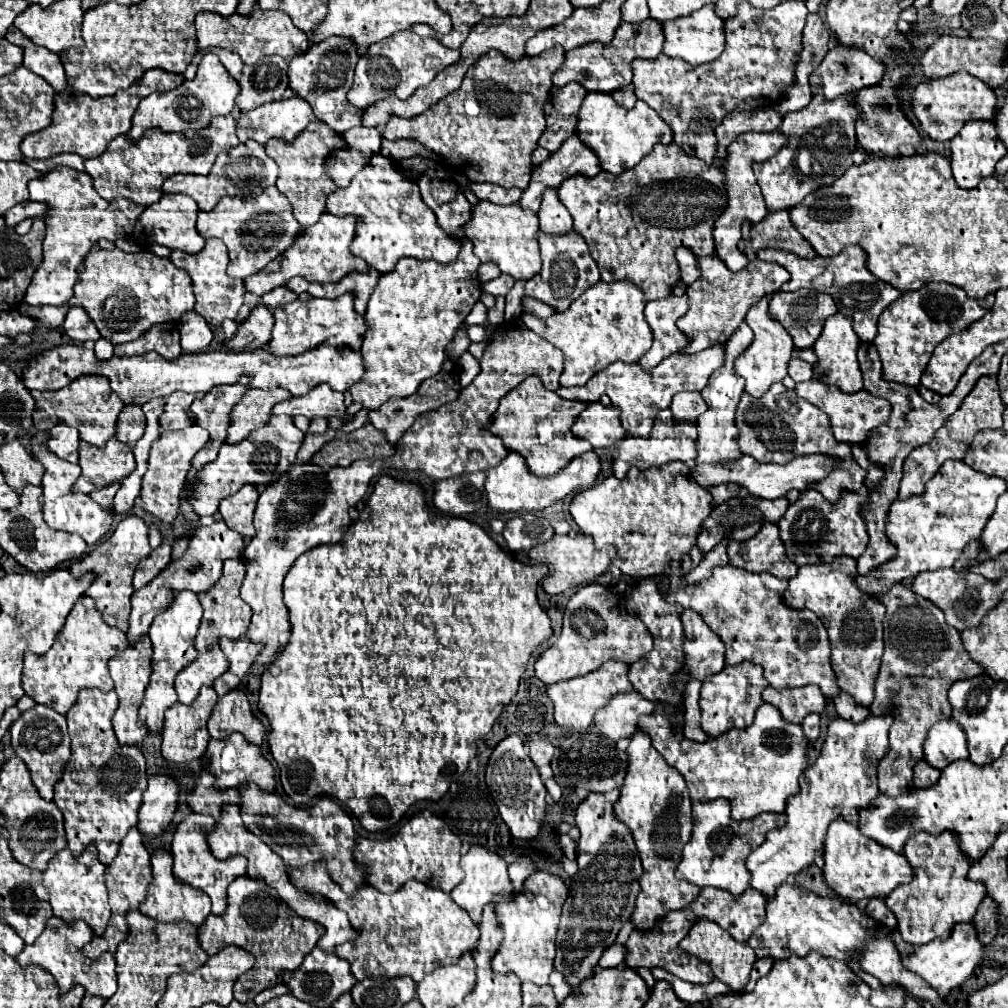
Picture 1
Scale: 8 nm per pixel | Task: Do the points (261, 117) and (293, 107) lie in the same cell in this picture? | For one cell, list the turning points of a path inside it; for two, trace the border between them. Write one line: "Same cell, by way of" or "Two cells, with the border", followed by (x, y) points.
Same cell, by way of (278, 122)

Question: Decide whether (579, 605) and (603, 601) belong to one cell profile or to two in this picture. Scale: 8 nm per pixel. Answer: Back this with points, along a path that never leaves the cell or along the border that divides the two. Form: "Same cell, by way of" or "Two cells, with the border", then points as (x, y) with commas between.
Same cell, by way of (589, 598)

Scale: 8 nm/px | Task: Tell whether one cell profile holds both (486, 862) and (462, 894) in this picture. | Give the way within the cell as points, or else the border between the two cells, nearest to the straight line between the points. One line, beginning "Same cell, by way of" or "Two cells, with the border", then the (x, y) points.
Same cell, by way of (476, 882)

